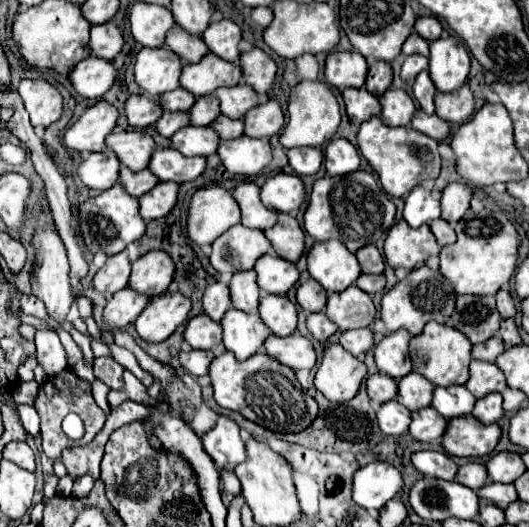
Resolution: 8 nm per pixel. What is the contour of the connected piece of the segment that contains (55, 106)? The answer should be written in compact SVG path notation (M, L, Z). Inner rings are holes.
M20 80L16 86L26 110L30 112L32 126L50 126L62 114L62 96L46 80Z

